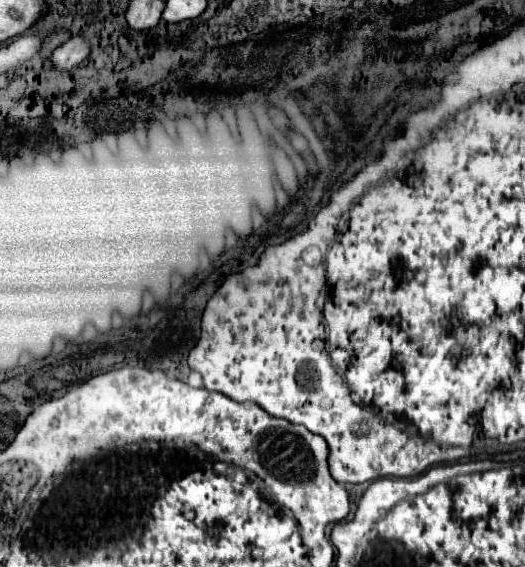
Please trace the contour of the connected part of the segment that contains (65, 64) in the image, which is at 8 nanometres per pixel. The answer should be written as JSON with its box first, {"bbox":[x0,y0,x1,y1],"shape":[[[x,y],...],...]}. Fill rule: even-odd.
{"bbox":[52,35,90,71],"shape":[[[74,35],[66,43],[62,43],[54,53],[52,53],[52,63],[58,69],[70,71],[72,67],[80,65],[86,57],[90,55],[90,43],[84,35]]]}

